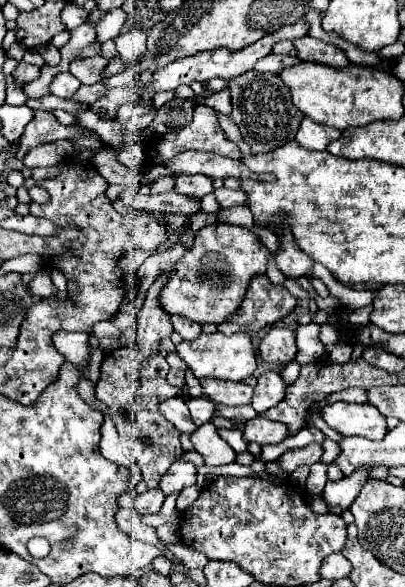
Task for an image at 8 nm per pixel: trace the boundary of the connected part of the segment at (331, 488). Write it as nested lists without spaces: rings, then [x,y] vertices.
[[[361,468],[361,470],[357,470],[357,472],[355,472],[353,476],[349,476],[349,478],[345,476],[343,480],[337,480],[337,482],[329,480],[329,482],[325,484],[323,498],[325,498],[331,506],[341,506],[343,510],[347,510],[349,504],[357,498],[357,492],[361,490],[361,486],[365,484],[367,472],[369,472],[369,470]]]

